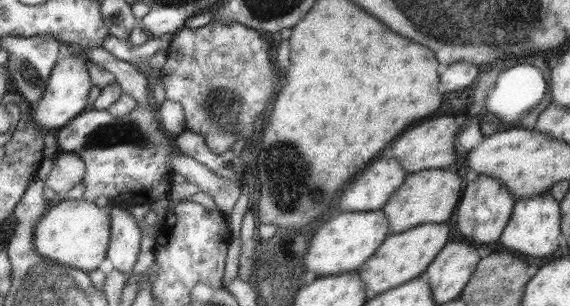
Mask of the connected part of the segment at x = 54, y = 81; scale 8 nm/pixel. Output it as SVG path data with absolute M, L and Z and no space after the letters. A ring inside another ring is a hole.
M63 53L52 69L47 88L39 98L39 102L31 107L31 121L45 132L56 132L89 108L91 88L91 75L85 61L80 56Z

